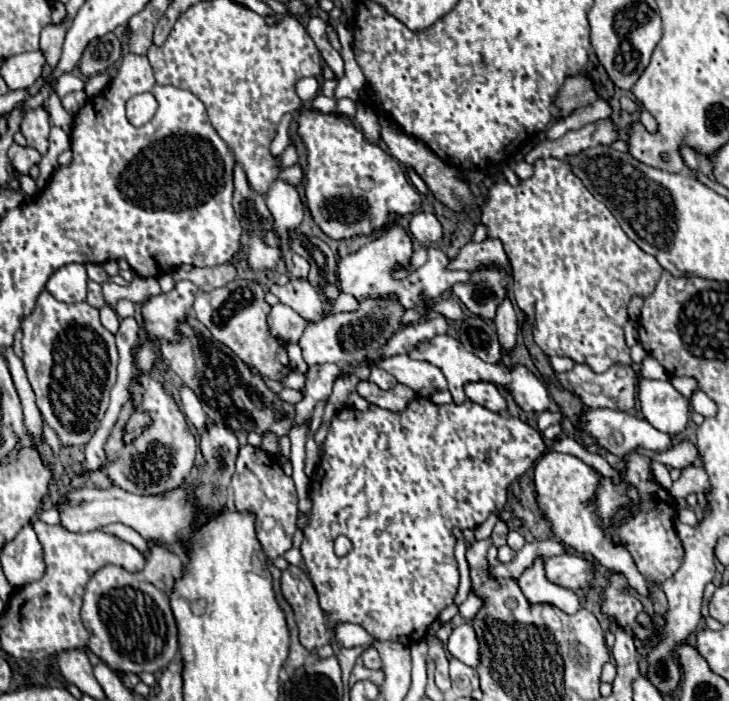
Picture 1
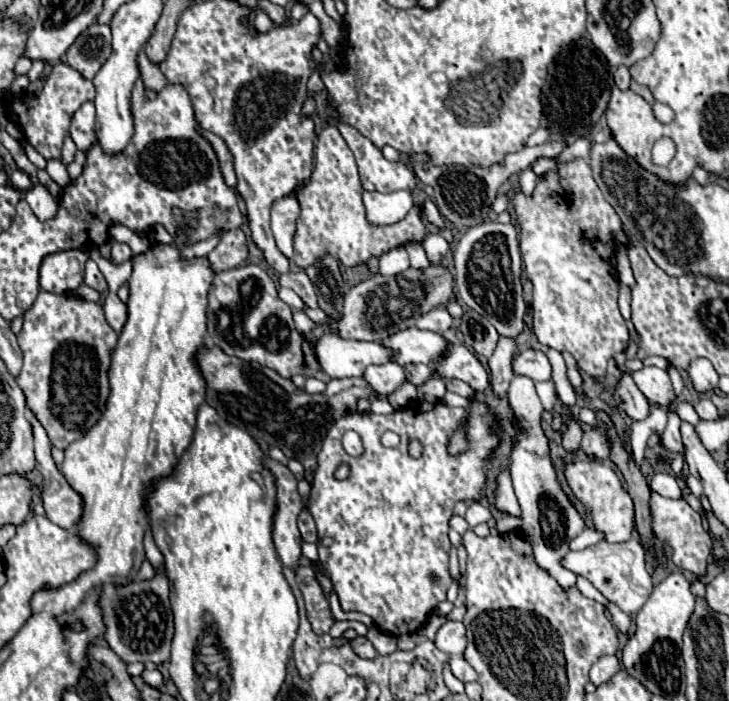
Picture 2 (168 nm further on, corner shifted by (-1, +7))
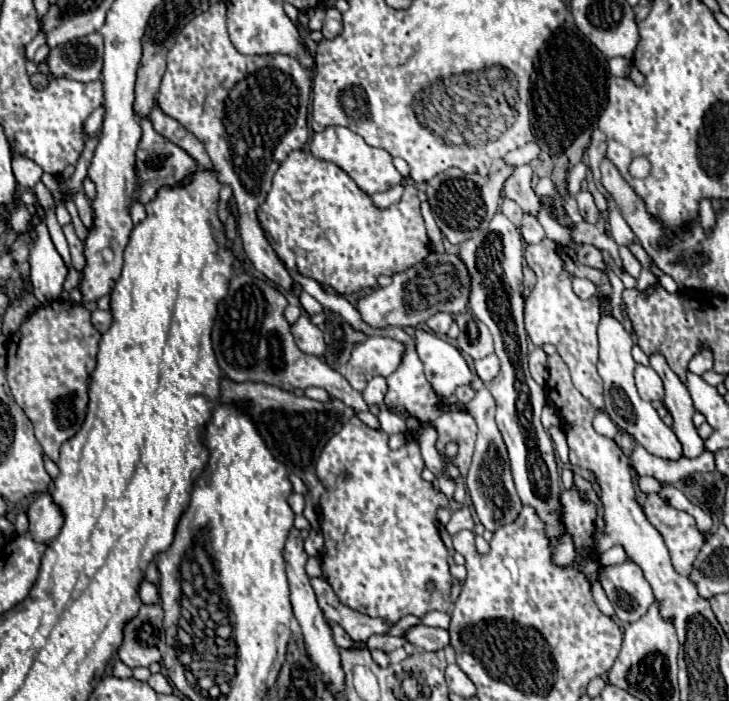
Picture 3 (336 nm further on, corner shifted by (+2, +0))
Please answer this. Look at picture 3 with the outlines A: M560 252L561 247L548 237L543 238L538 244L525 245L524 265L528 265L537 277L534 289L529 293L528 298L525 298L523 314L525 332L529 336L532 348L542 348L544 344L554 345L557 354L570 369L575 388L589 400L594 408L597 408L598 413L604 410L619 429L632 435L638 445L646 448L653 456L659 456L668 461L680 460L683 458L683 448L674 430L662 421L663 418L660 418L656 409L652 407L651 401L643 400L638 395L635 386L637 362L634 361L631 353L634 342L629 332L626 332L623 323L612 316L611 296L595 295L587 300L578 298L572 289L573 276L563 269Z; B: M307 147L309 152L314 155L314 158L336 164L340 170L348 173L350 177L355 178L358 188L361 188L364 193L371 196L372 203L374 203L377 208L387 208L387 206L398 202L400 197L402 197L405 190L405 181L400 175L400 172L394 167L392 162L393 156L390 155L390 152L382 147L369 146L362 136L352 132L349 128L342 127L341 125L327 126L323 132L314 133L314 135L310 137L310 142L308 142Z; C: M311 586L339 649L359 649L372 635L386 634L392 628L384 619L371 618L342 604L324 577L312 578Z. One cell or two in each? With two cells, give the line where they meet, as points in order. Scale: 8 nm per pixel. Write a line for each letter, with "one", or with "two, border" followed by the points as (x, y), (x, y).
A: two, border (600, 296), (600, 315), (596, 329), (598, 343), (596, 370), (602, 380), (604, 409)
B: two, border (403, 183), (398, 183), (384, 191), (376, 191), (371, 197)
C: two, border (331, 625), (334, 622), (337, 623), (360, 645)

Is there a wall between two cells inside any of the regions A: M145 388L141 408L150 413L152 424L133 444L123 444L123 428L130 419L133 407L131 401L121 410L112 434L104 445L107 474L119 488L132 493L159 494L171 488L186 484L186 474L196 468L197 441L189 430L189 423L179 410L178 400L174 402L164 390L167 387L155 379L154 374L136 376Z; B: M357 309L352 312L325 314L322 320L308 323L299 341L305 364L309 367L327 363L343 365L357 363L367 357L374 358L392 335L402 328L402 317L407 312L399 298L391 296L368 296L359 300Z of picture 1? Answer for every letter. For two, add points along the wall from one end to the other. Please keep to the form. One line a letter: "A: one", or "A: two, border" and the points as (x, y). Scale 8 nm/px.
A: one
B: one

